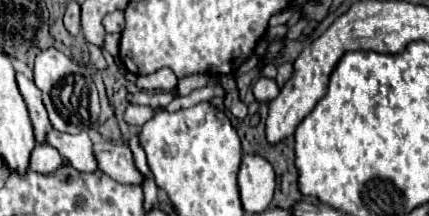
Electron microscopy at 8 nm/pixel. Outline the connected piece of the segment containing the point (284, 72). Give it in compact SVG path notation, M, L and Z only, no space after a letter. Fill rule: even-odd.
M284 62L284 64L280 64L280 66L278 66L275 81L279 88L282 88L284 86L287 80L291 77L292 73L292 62Z

